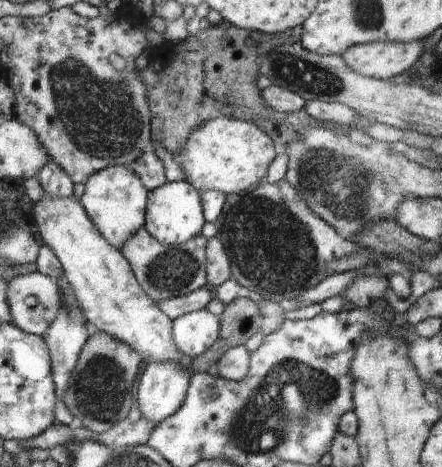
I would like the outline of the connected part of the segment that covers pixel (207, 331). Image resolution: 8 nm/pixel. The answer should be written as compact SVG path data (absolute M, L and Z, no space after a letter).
M202 308L173 320L172 333L180 353L191 358L203 354L219 338L220 317Z

